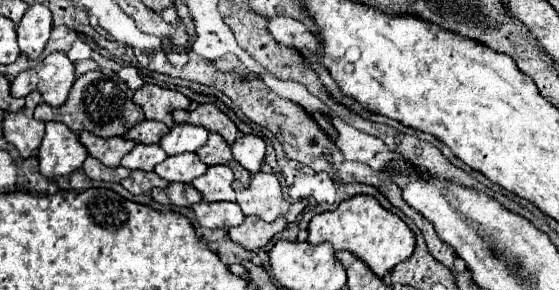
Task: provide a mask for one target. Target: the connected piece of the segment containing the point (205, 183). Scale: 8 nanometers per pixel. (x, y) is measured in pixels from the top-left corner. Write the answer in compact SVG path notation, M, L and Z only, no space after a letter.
M210 166L206 174L196 178L192 186L196 186L206 202L222 202L222 200L236 200L236 192L232 188L234 172L228 166Z

